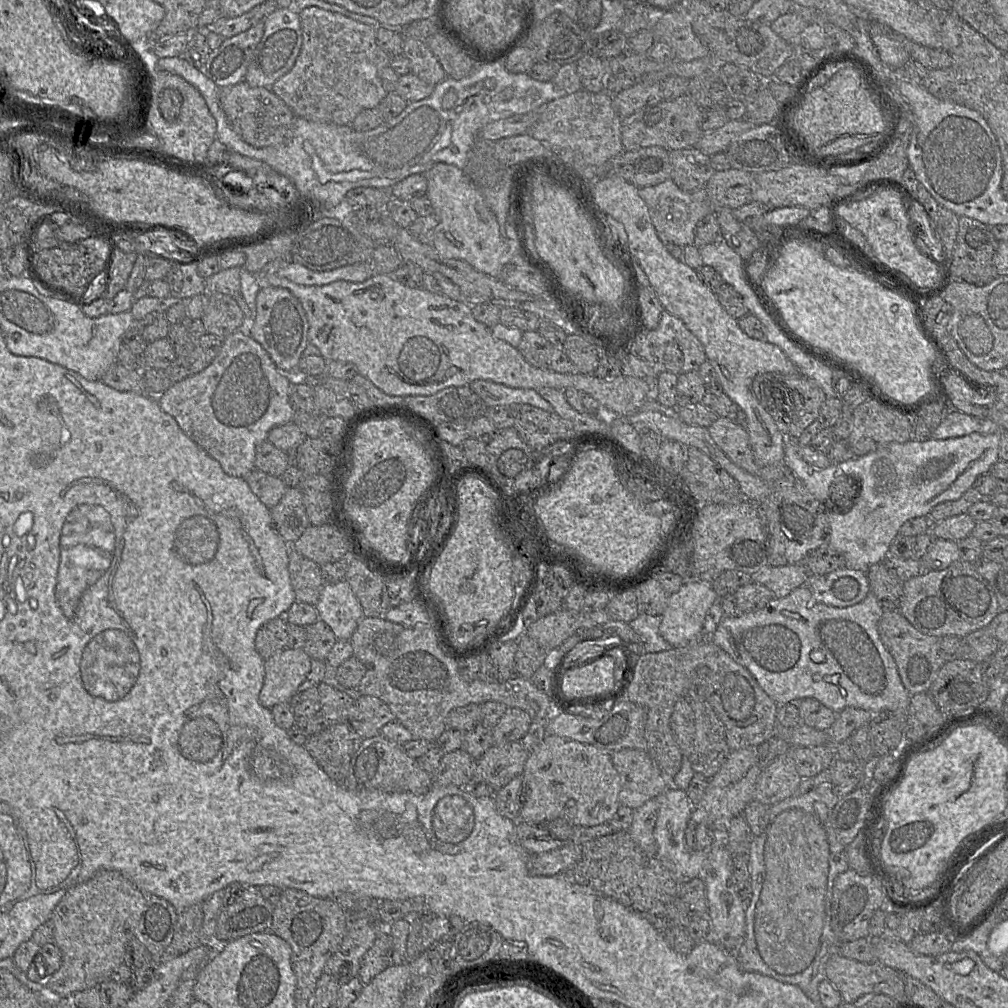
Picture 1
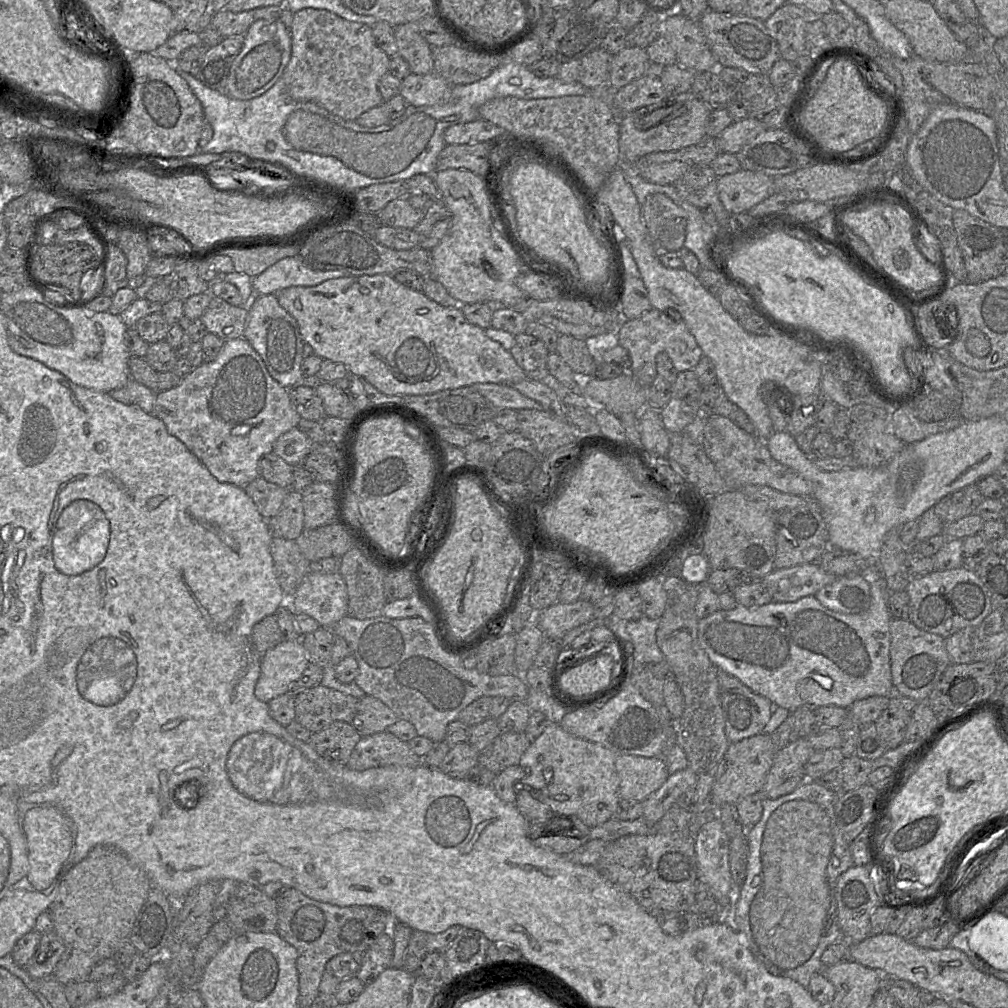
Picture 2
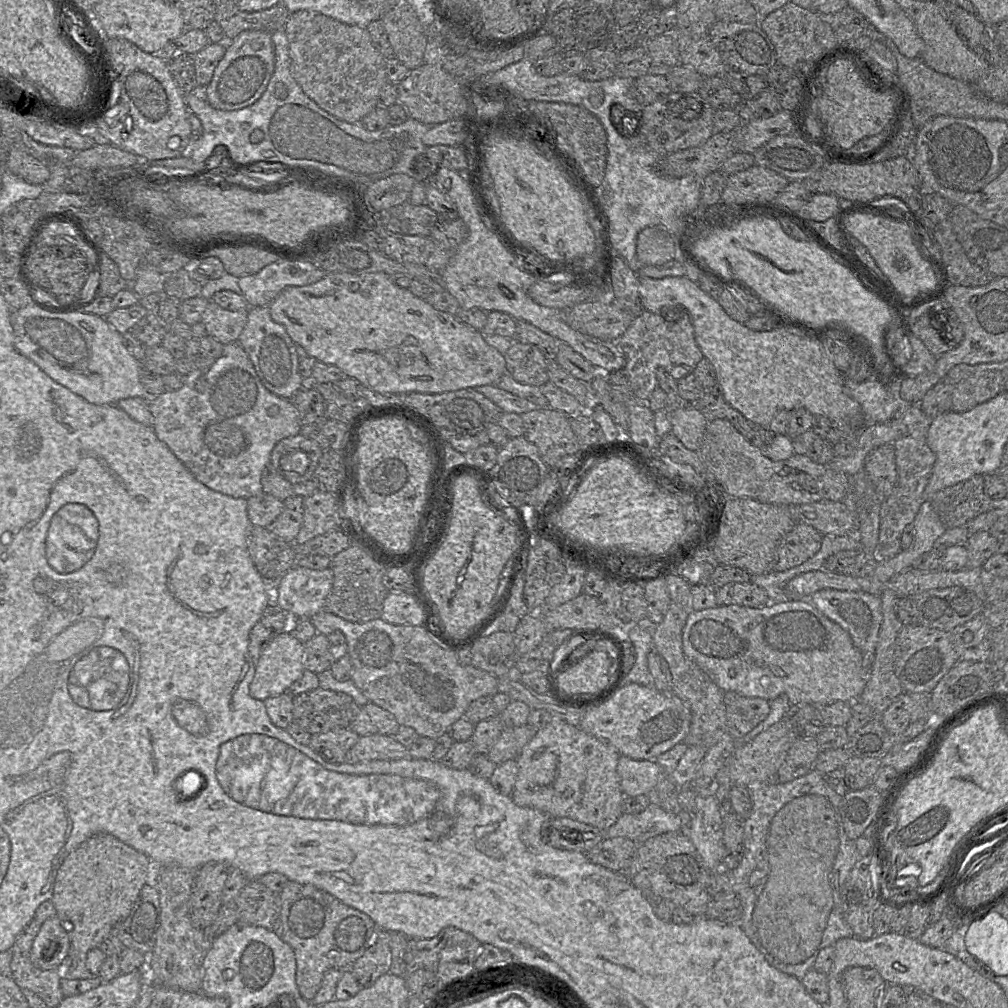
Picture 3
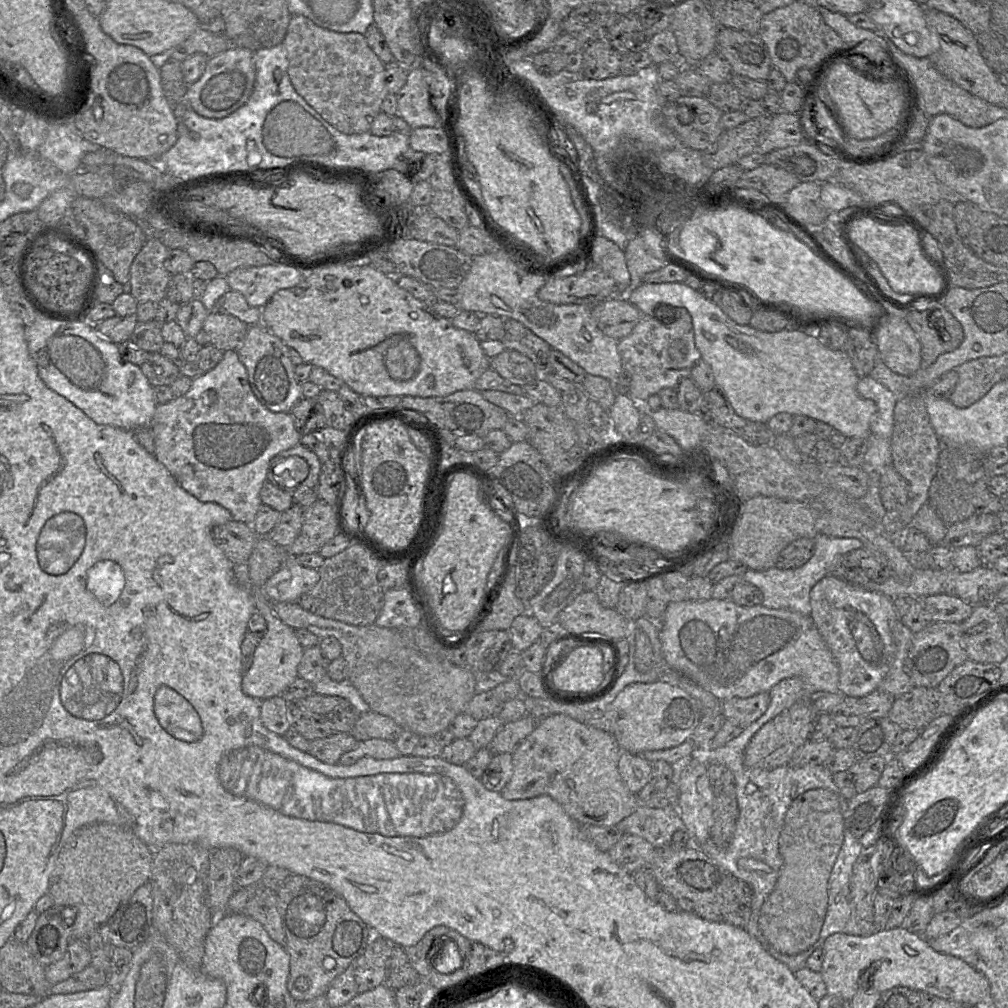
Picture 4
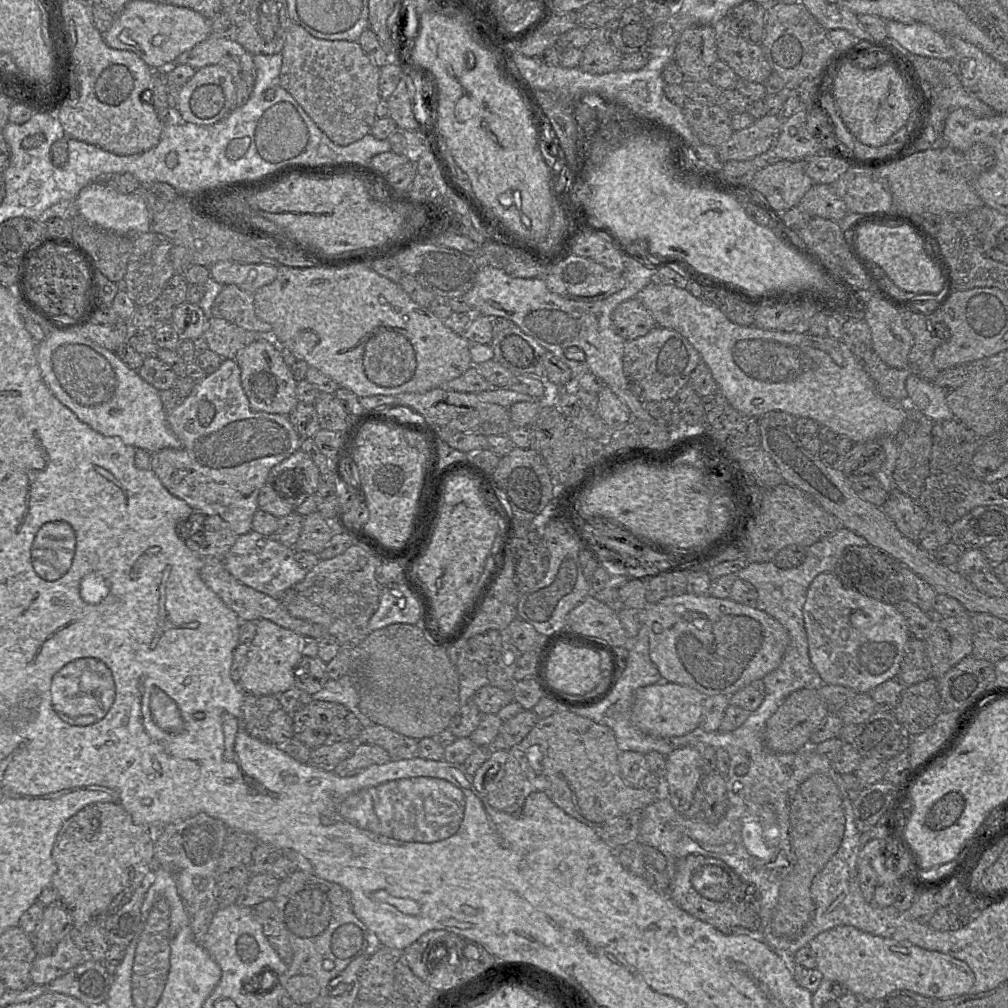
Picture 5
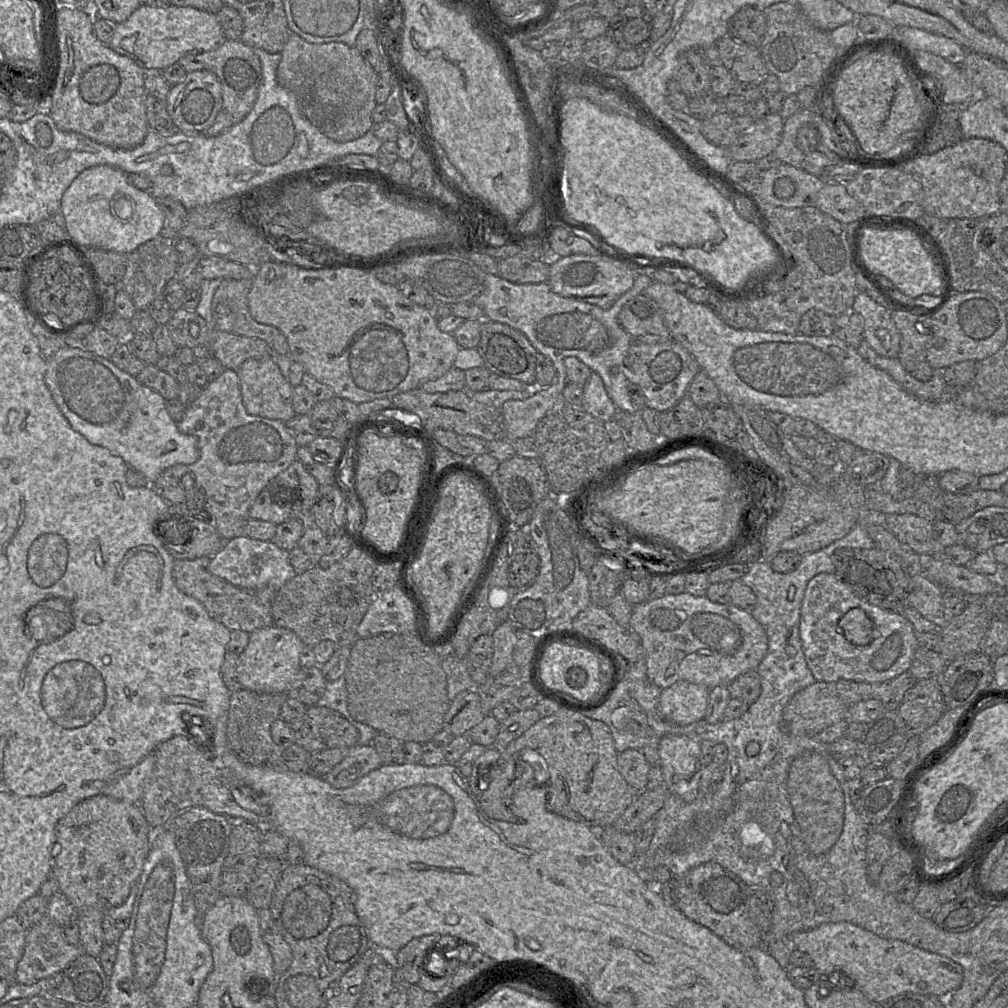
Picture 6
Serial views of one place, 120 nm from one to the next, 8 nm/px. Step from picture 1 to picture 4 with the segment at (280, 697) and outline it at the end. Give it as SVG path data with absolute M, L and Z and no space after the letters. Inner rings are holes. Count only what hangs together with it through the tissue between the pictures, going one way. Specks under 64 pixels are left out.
M251 587L250 592L254 597L256 611L266 621L267 630L255 649L251 667L243 673L241 688L242 692L250 697L266 700L280 696L298 678L298 665L304 648L299 643L295 630L283 623L274 613L272 603L262 589Z

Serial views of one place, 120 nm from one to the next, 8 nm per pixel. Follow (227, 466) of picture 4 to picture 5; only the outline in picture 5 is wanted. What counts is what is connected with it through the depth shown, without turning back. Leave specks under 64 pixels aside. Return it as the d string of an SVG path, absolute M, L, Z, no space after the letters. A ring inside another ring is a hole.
M223 359L219 368L195 382L191 394L167 412L171 431L181 441L179 449L165 448L152 453L151 469L164 487L184 500L194 513L218 515L237 535L251 530L252 519L258 510L258 495L266 484L271 469L300 449L302 438L287 415L256 412L250 407L241 385L241 371L235 359Z

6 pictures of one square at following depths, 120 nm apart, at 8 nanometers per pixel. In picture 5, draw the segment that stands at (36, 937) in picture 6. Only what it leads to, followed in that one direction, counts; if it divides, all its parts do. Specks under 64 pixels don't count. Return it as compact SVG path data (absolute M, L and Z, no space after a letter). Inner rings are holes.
M65 936L50 955L36 955L32 962L30 978L35 985L48 985L56 978L66 974L86 958L70 938Z

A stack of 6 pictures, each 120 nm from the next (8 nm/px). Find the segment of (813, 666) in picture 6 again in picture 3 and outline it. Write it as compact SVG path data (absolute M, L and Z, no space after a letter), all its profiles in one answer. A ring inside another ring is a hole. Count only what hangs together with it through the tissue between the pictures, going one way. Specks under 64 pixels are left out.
M829 588L815 592L811 596L811 603L850 635L854 646L862 655L870 656L872 666L883 620L880 596L861 591L843 591Z

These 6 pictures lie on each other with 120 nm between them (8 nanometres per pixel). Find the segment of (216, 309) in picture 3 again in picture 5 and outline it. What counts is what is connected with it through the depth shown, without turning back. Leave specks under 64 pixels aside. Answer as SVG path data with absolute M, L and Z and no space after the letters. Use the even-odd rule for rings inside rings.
M216 317L207 320L204 338L208 349L217 353L222 359L235 359L242 348L259 339L272 339L271 335L249 331Z

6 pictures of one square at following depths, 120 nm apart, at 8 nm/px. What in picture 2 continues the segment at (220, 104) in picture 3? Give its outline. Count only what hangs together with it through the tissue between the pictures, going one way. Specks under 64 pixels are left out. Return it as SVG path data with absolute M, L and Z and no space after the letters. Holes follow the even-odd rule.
M280 19L258 20L245 33L245 40L225 80L225 93L234 99L250 100L268 91L282 76L291 56L291 35Z

